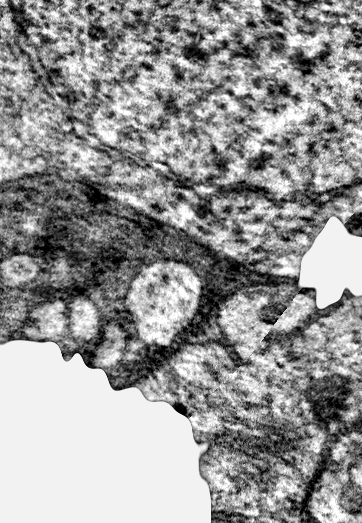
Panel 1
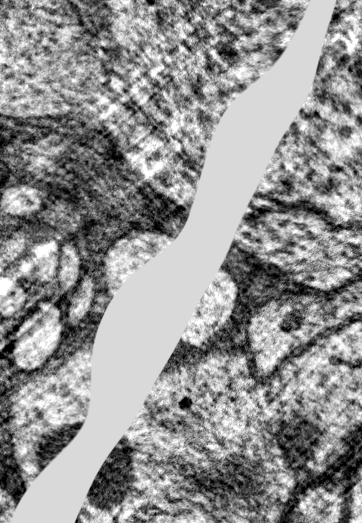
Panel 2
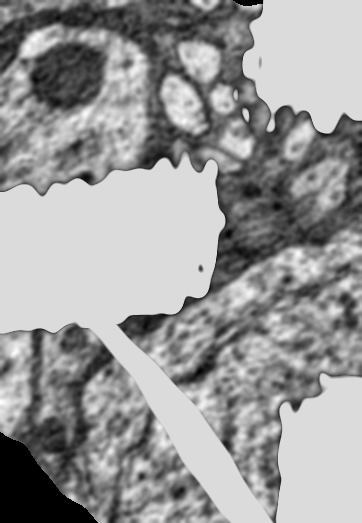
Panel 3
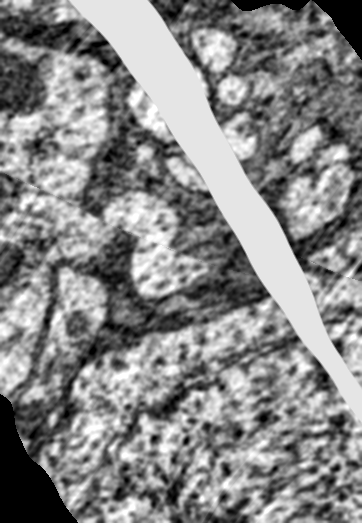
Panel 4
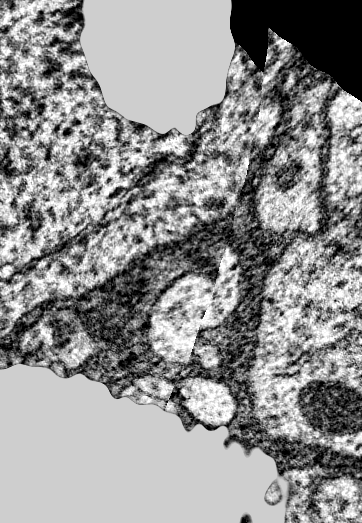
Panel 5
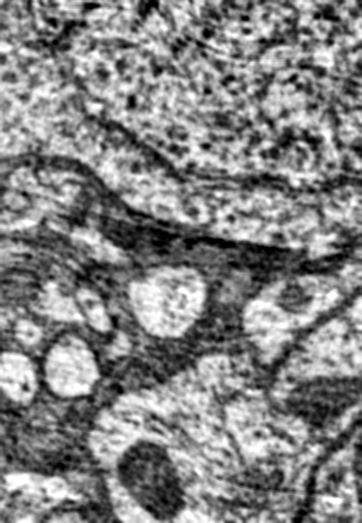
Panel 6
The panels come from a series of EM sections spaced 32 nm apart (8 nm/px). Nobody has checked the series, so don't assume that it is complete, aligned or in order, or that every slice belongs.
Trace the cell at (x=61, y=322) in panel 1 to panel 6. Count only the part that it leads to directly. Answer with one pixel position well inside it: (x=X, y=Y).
(x=56, y=305)

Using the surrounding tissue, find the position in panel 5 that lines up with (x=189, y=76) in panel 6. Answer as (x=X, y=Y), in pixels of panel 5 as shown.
(x=34, y=169)

